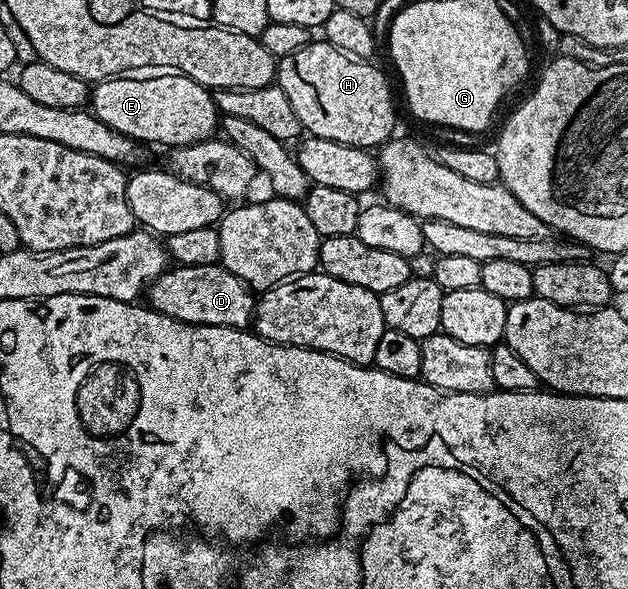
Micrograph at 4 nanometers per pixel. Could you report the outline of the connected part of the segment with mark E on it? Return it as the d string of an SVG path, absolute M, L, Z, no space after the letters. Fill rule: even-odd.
M148 74L138 80L125 76L101 80L91 89L90 111L99 120L106 122L106 126L134 138L137 142L143 142L145 145L168 144L169 149L202 142L209 139L215 133L212 131L217 131L218 128L218 113L213 93L188 76L179 74Z

